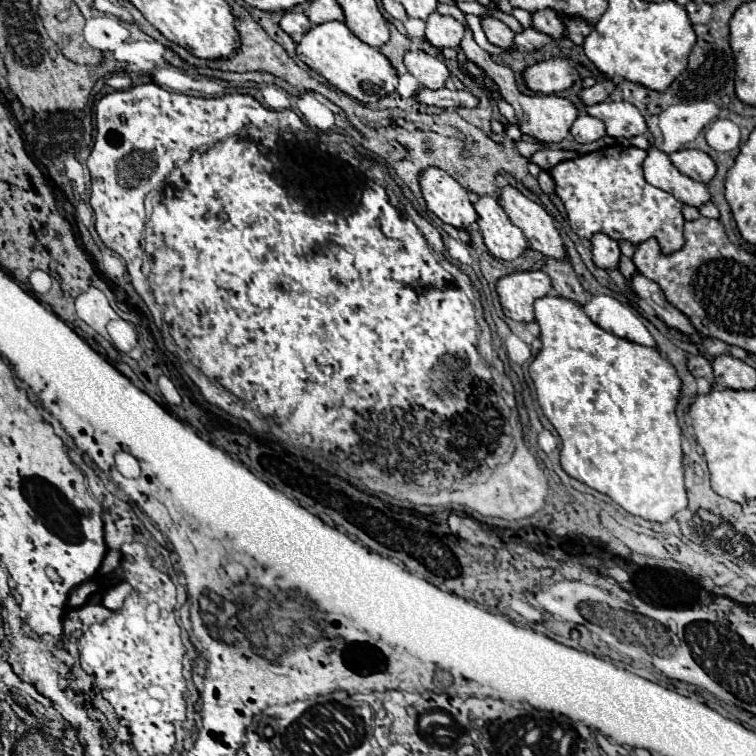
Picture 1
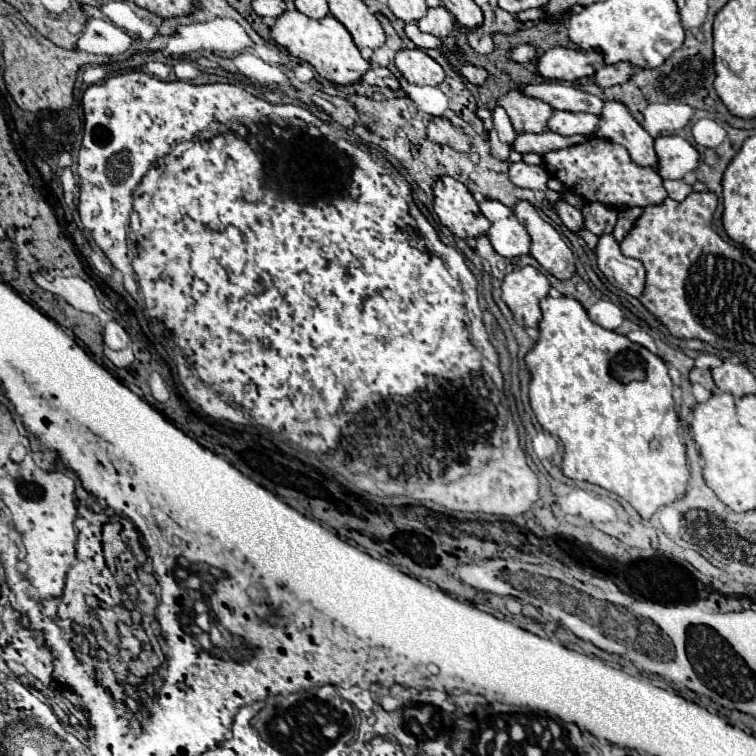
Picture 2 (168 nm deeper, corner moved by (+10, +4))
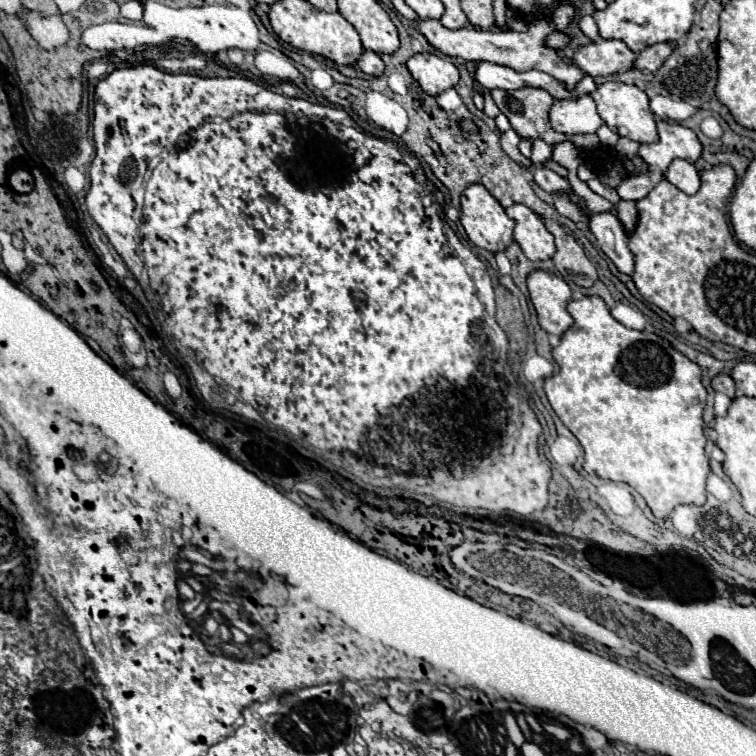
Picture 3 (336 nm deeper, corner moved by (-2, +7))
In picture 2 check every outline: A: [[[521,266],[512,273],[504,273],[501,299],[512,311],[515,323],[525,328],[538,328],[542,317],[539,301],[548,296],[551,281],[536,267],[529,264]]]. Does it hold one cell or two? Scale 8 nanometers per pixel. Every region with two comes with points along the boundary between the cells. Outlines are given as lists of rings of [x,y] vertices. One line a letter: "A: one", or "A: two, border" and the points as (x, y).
A: one

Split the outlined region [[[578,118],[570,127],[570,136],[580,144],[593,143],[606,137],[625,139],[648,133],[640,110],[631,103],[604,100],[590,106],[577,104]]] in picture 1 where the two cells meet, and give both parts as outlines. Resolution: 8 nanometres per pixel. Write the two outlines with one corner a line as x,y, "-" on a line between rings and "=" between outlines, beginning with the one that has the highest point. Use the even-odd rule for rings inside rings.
604,100
590,106
577,104
579,112
597,117
604,122
607,135
610,137
623,137
625,139
648,133
646,121
640,110
631,103
=
579,112
578,118
570,127
570,136
580,144
593,143
593,141
606,137
606,134
604,122
584,112

